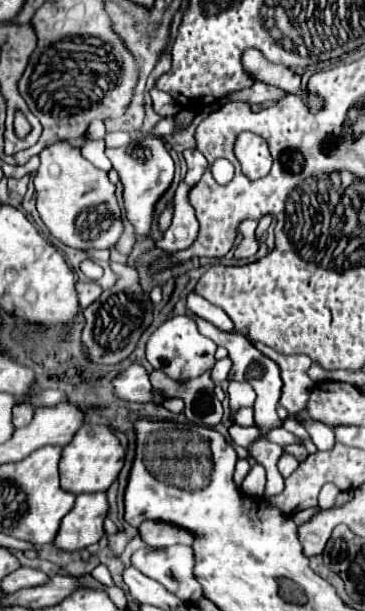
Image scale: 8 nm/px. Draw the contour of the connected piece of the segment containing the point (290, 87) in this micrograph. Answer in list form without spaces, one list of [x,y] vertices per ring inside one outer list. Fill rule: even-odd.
[[[246,48],[242,52],[242,66],[254,82],[262,82],[262,84],[268,84],[268,86],[282,88],[288,94],[300,94],[302,92],[300,76],[294,70],[270,64],[264,58],[264,54],[256,48]]]

